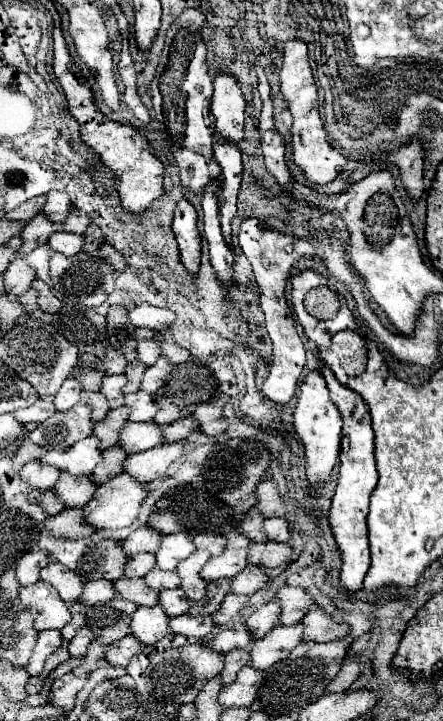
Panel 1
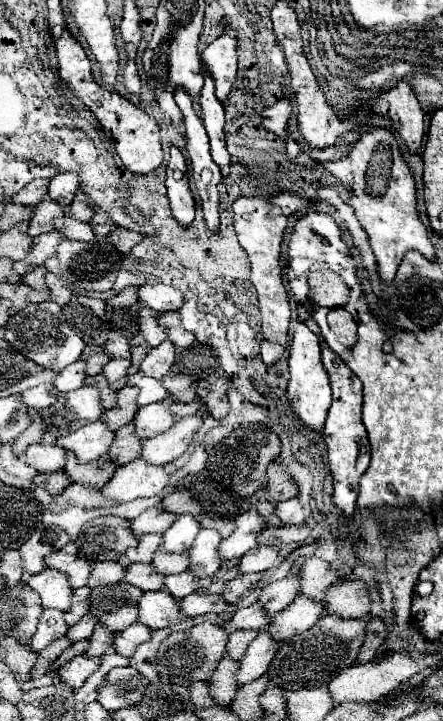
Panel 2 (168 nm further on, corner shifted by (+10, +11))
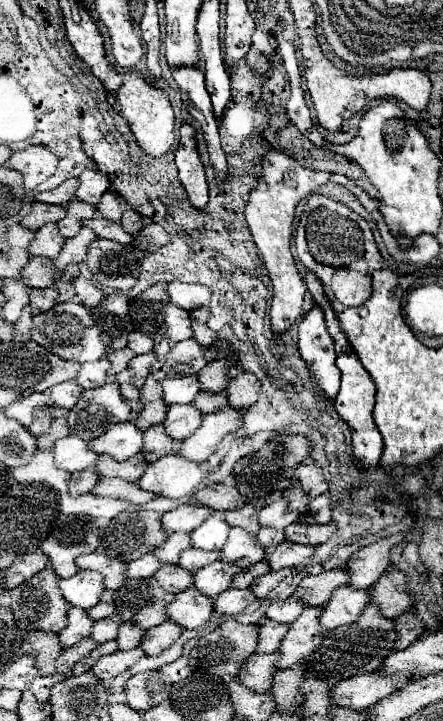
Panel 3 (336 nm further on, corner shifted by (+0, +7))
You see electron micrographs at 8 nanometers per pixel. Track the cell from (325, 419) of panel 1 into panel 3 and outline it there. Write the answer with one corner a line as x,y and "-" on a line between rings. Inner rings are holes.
312,308
298,326
298,350
306,360
320,388
334,400
340,388
340,372
336,366
334,340
326,332
322,308

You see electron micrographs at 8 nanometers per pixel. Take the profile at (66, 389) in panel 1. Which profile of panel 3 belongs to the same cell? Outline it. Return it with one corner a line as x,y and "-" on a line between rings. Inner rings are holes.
100,358
98,362
86,362
82,364
76,382
82,384
82,388
98,388
108,382
108,370
110,370
108,358

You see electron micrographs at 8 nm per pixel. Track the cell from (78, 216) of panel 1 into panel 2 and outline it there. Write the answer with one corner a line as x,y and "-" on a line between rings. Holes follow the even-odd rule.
76,194
72,204
68,208
64,208
66,214
70,214
72,218
80,220
80,222
90,222
94,216
94,208
90,204
90,200
84,194

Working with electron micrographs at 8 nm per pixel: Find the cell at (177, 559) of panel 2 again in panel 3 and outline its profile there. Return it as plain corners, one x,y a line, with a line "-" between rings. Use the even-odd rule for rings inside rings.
190,548
190,550
186,550
186,552
180,554
180,562
178,562
178,566
182,566
182,568
194,572
194,570
206,566
206,564
216,562
216,560
220,560
218,552
206,552
206,550

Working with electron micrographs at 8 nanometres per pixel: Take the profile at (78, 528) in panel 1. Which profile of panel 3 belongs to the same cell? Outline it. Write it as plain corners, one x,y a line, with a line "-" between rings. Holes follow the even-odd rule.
100,478
94,486
94,494
98,496
118,496
132,504
146,504
154,498
152,492
138,488
134,482
126,482
122,478

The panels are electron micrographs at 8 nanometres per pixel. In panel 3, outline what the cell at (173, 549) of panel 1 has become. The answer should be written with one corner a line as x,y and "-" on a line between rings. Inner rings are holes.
212,514
202,526
198,526
190,538
194,548
200,550
220,550
230,532
230,524
222,518
222,514

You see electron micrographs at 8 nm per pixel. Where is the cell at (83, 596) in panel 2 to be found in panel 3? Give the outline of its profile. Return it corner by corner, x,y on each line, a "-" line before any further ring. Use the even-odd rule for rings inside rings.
107,592
107,598
102,598
94,608
88,610
88,616
92,620
102,620
102,618
110,618
116,616
116,604
114,603
115,592

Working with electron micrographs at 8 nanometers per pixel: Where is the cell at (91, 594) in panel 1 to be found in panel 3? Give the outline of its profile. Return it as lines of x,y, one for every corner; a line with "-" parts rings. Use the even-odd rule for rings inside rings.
146,554
128,564
126,576
128,578
148,578
148,576
154,576
160,566
162,566
162,562
154,554

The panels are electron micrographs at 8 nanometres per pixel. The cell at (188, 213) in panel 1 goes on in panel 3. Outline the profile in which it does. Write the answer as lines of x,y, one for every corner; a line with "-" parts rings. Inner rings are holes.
182,124
182,132
192,132
186,142
180,142
176,148
176,166
180,172
180,182
188,192
190,202
196,208
204,208
208,204
208,182
204,174
204,164
198,154
198,142
194,138
194,128
190,124

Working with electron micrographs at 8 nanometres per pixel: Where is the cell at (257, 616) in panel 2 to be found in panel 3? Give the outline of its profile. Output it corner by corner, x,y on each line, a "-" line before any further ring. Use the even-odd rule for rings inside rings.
290,596
288,600
278,600
278,602
272,602
266,616
270,620
276,620
276,622
282,622
282,624
292,624
300,614
302,610
306,608
304,600
298,600
296,596

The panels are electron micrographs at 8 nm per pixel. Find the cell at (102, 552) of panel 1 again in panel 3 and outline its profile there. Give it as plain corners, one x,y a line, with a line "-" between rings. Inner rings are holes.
138,508
132,512
122,512
110,528
106,528
98,552
130,562
152,552
166,540
168,532
162,528
160,514

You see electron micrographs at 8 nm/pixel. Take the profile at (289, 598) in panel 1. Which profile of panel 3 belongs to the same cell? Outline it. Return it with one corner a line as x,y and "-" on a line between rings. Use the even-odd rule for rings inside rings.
394,534
390,538
384,538
380,542
364,546
356,554
352,554
348,564
344,566
352,576
350,586
354,586
354,588
370,588
374,582
378,582
378,578
390,566
390,550
392,550
392,546
396,546
402,540
404,540
404,534

